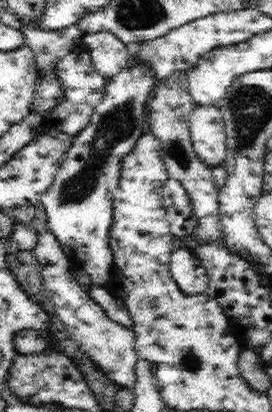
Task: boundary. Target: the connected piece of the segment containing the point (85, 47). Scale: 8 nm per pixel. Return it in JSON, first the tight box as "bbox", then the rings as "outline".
{"bbox":[80,30,131,77],"outline":[[[100,30],[86,34],[80,50],[87,51],[95,68],[108,77],[131,66],[125,45],[113,31]]]}

